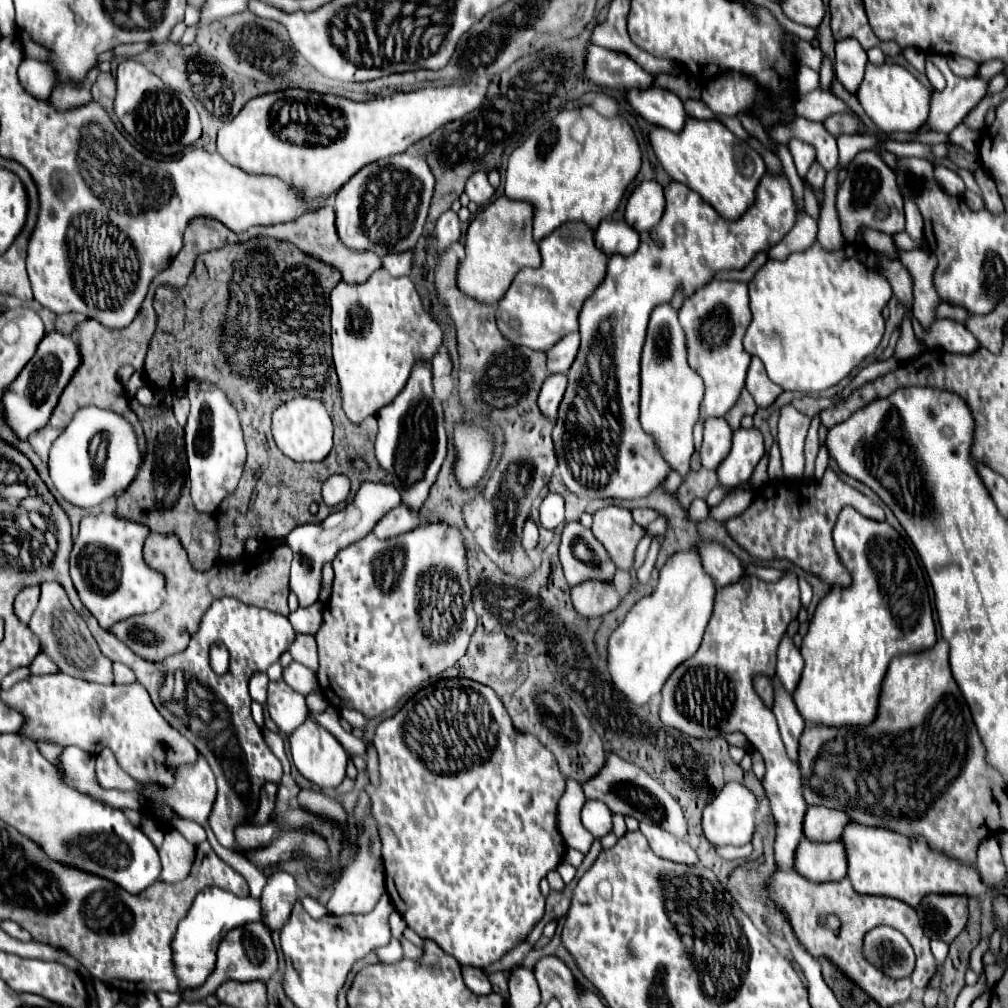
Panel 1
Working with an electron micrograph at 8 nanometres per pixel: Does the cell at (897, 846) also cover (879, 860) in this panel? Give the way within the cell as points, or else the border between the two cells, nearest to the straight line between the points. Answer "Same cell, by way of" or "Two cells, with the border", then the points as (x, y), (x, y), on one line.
Same cell, by way of (888, 855)

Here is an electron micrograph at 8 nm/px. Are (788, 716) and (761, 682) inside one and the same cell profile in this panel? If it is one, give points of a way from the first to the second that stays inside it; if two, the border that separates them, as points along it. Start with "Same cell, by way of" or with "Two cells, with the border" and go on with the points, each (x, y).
Two cells, with the border (770, 678), (771, 684), (773, 685), (773, 688), (775, 690), (775, 704), (773, 704), (772, 708)

